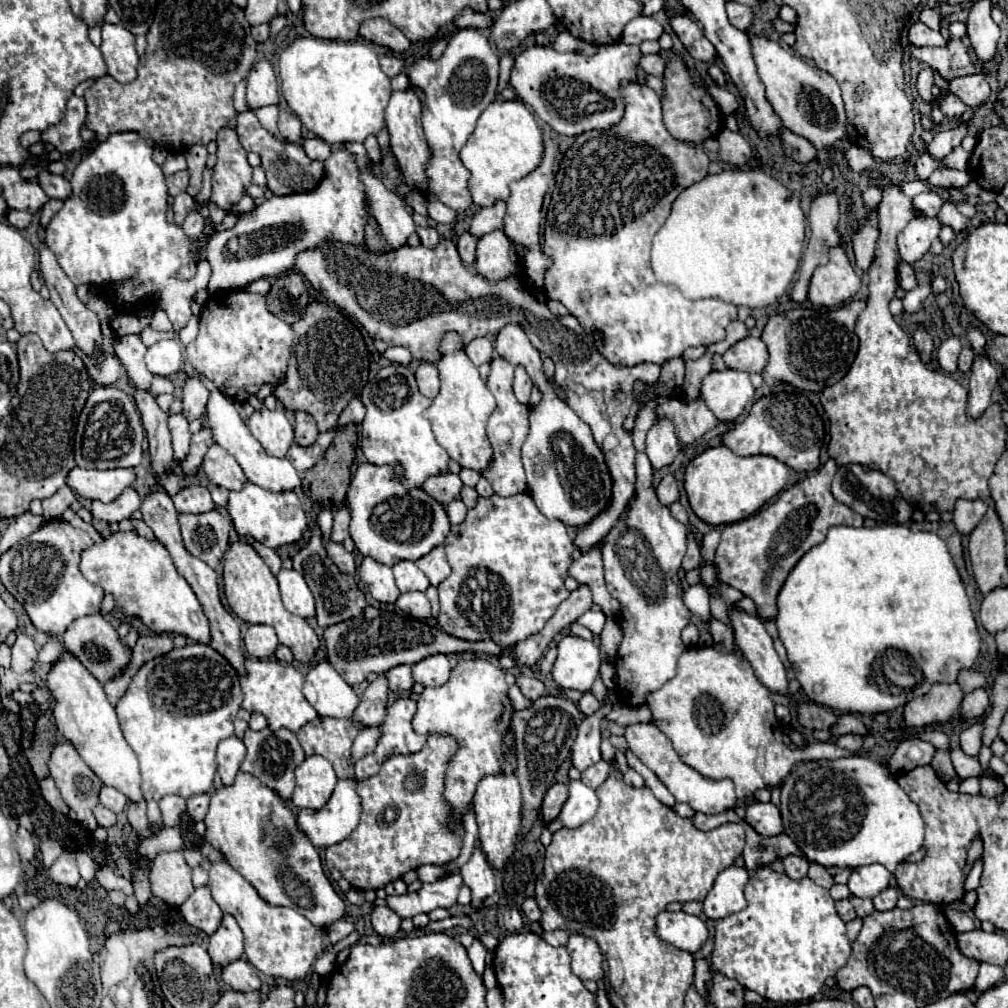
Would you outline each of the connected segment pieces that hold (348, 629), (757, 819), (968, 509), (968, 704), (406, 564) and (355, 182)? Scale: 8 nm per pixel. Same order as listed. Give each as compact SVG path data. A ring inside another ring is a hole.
M366 607L362 615L352 617L348 621L330 625L324 631L326 649L328 649L328 661L334 665L334 669L342 675L342 679L348 685L362 683L370 673L382 675L388 669L408 663L414 665L422 661L424 657L436 655L436 653L462 653L462 651L474 651L474 653L488 653L488 655L500 655L502 647L492 641L462 641L456 637L446 635L438 627L432 627L422 623L420 619L400 615L394 611L382 611L374 607Z
M752 803L746 809L746 823L756 829L762 837L774 837L782 833L782 821L780 821L780 811L772 803Z
M966 499L956 501L956 507L954 507L956 529L960 533L970 533L986 513L986 507L988 505L984 501L966 501Z
M976 689L972 693L968 693L962 701L962 709L960 709L960 717L964 721L970 721L970 719L978 719L986 713L986 709L990 707L990 699L988 699L988 693L984 689Z
M398 561L392 567L392 571L394 571L394 577L396 577L396 585L402 593L426 591L426 587L430 585L426 575L412 561Z
M336 149L330 159L324 161L324 167L326 175L314 191L272 197L260 203L252 213L240 215L234 229L212 235L204 251L204 259L212 267L208 293L242 289L260 277L278 277L294 267L294 257L300 251L316 247L324 239L362 245L370 205L358 179L358 167L342 149Z

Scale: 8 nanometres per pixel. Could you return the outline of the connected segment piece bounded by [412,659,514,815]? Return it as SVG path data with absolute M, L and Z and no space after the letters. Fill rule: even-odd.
M464 659L460 661L454 669L452 675L448 679L446 685L442 687L434 687L434 689L426 689L420 699L418 699L418 711L414 715L414 731L416 733L450 733L454 737L460 739L460 751L454 755L450 767L448 767L448 775L446 775L446 791L444 797L448 799L448 803L452 805L456 815L462 815L464 807L472 801L474 791L478 781L484 775L496 775L502 773L500 767L500 759L502 759L502 737L510 727L510 717L512 717L512 703L508 699L508 683L504 681L504 671L496 665L492 665L486 659Z

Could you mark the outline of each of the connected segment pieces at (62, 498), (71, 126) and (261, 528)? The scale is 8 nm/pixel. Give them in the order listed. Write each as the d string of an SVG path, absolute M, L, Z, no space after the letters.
M64 485L62 489L58 489L52 497L44 499L42 501L42 507L44 507L44 521L54 521L54 519L60 519L62 513L72 505L74 501L74 493L68 485Z
M70 97L64 119L58 125L54 125L42 133L44 143L46 141L52 143L60 153L80 151L84 147L84 141L80 137L80 129L84 125L84 119L86 119L84 99L82 97Z
M246 483L242 491L230 491L228 513L230 513L234 529L238 531L240 537L256 539L272 549L296 543L298 539L302 539L304 531L308 529L306 513L302 509L302 503L296 493L292 493L292 491L272 493L254 483Z

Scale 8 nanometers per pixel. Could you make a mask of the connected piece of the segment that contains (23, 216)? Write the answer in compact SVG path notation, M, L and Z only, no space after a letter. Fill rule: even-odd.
M8 211L8 215L6 215L6 219L8 219L8 223L12 225L12 227L16 227L16 229L24 229L24 227L28 227L30 225L30 221L32 221L32 213L28 213L28 211Z

